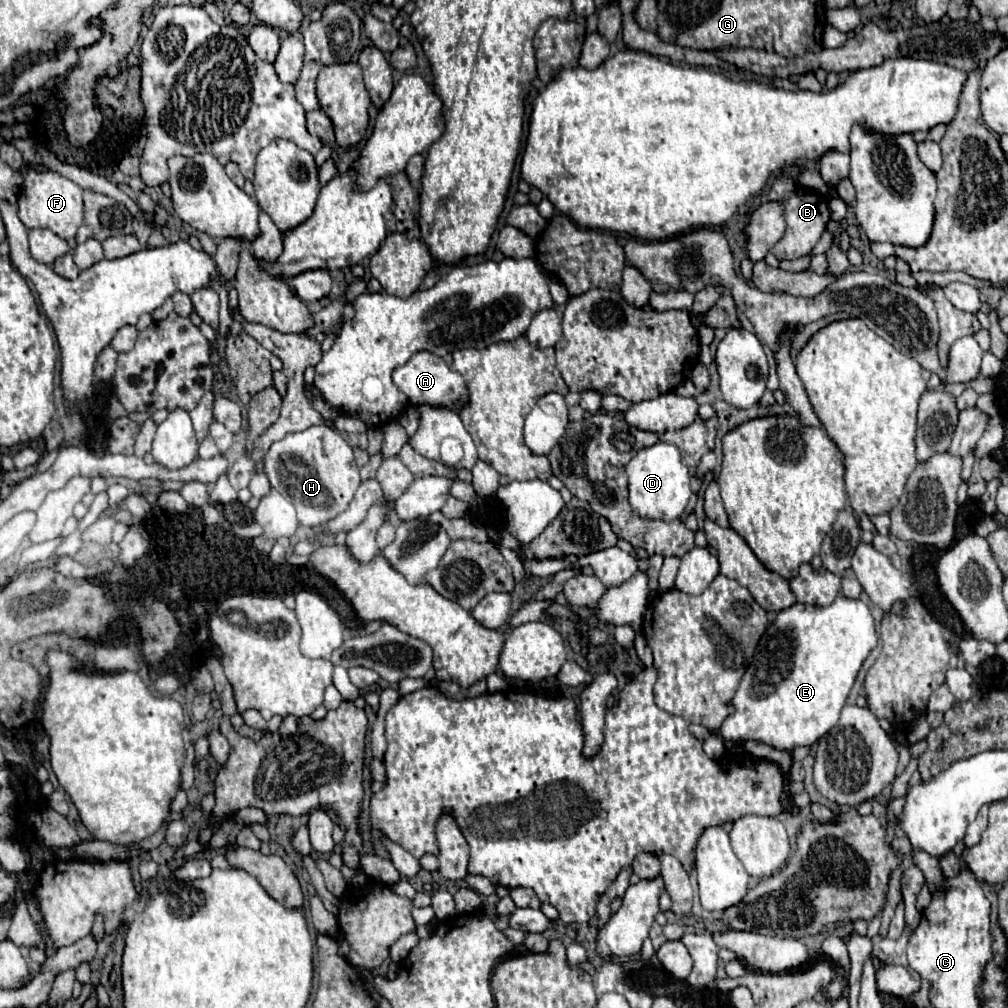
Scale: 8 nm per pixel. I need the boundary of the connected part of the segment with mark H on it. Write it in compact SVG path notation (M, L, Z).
M326 424L292 432L274 442L264 458L264 470L272 488L294 504L302 528L322 526L346 512L360 486L360 468L352 448L338 430Z

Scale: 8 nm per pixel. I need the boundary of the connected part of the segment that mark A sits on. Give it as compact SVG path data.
M430 352L414 354L404 366L394 370L392 378L394 378L394 384L408 396L408 400L414 406L428 404L434 408L448 408L452 412L458 412L460 408L468 406L468 386L464 384L464 378L460 376L460 372L454 372L436 354L430 354Z

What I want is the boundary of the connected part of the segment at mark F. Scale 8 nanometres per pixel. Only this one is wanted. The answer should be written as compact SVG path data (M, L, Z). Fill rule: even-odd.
M28 170L24 176L24 188L18 200L18 216L26 228L48 228L60 238L74 238L76 230L84 218L84 204L82 204L82 188L72 180L64 178L58 172L36 172Z

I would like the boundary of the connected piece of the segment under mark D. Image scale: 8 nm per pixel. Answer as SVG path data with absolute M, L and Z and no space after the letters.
M658 442L654 446L642 448L626 466L628 474L628 490L630 490L630 506L644 518L660 518L660 520L674 520L680 518L686 510L690 490L690 472L688 466L682 464L680 450L674 444Z

